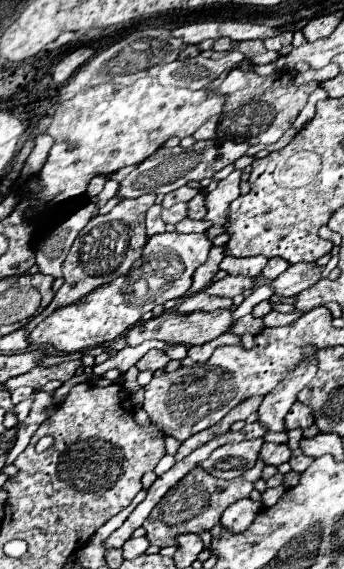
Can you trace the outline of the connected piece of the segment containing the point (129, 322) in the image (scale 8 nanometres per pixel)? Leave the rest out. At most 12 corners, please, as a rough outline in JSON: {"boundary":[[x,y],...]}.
{"boundary":[[150,237],[126,279],[60,307],[30,347],[74,353],[184,297],[212,241]]}

